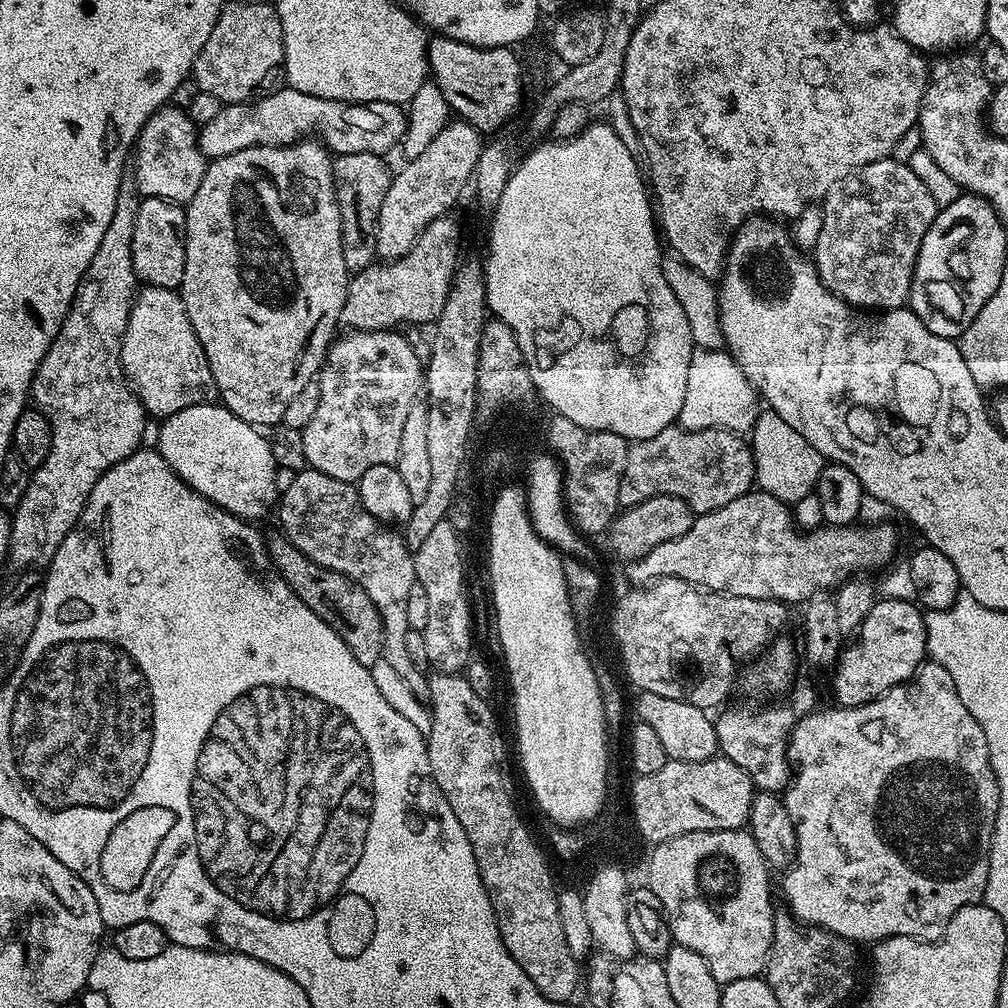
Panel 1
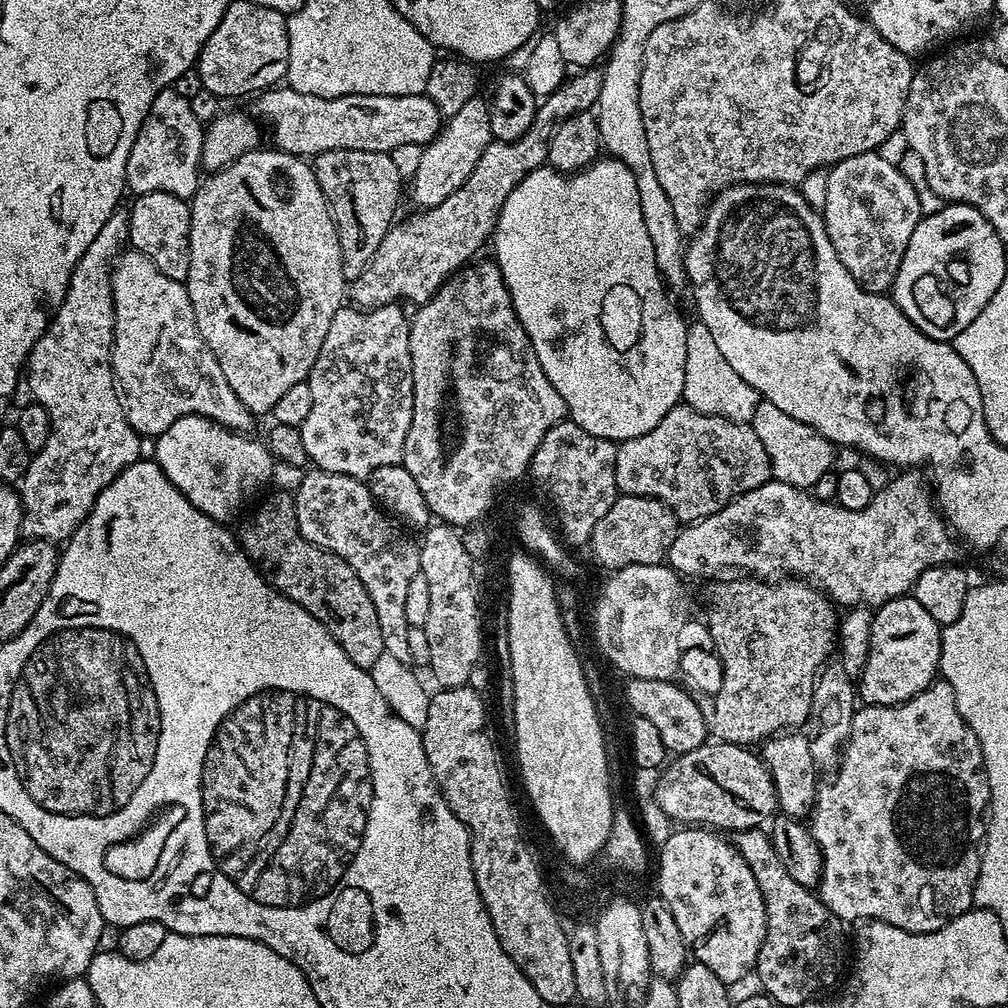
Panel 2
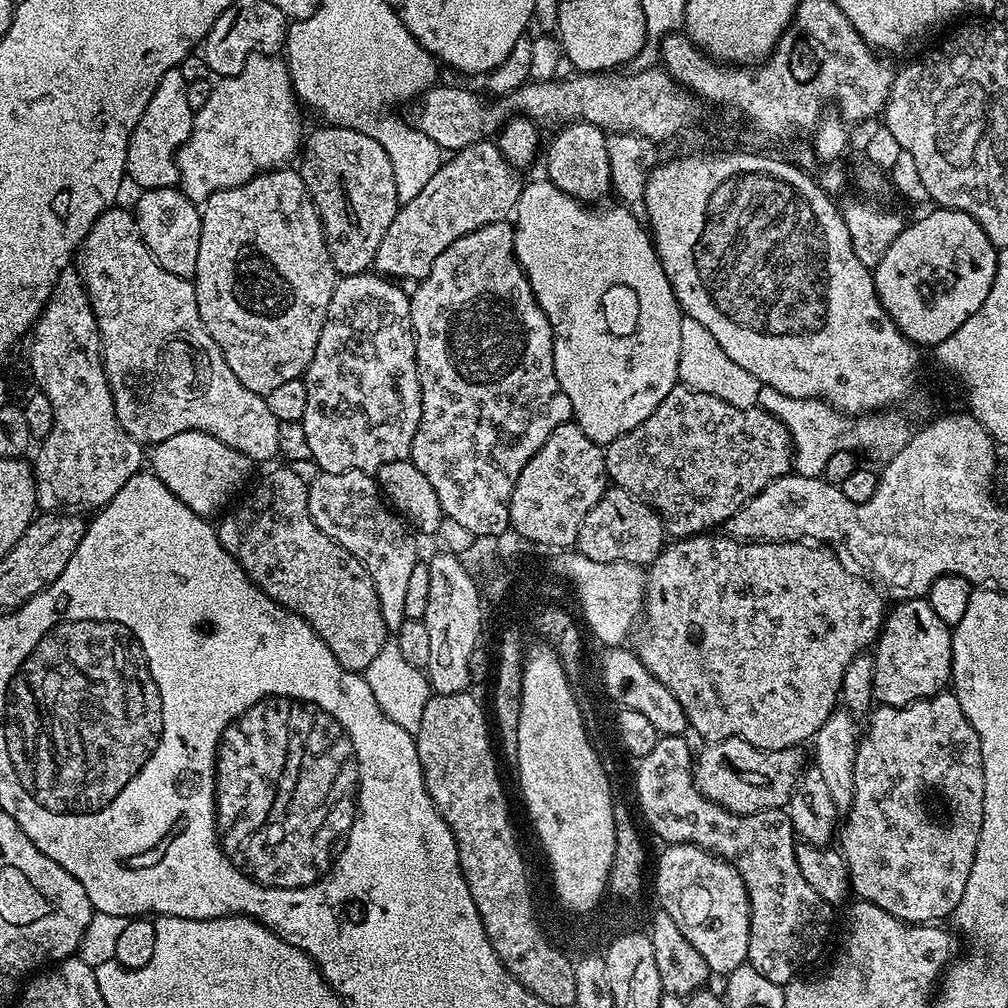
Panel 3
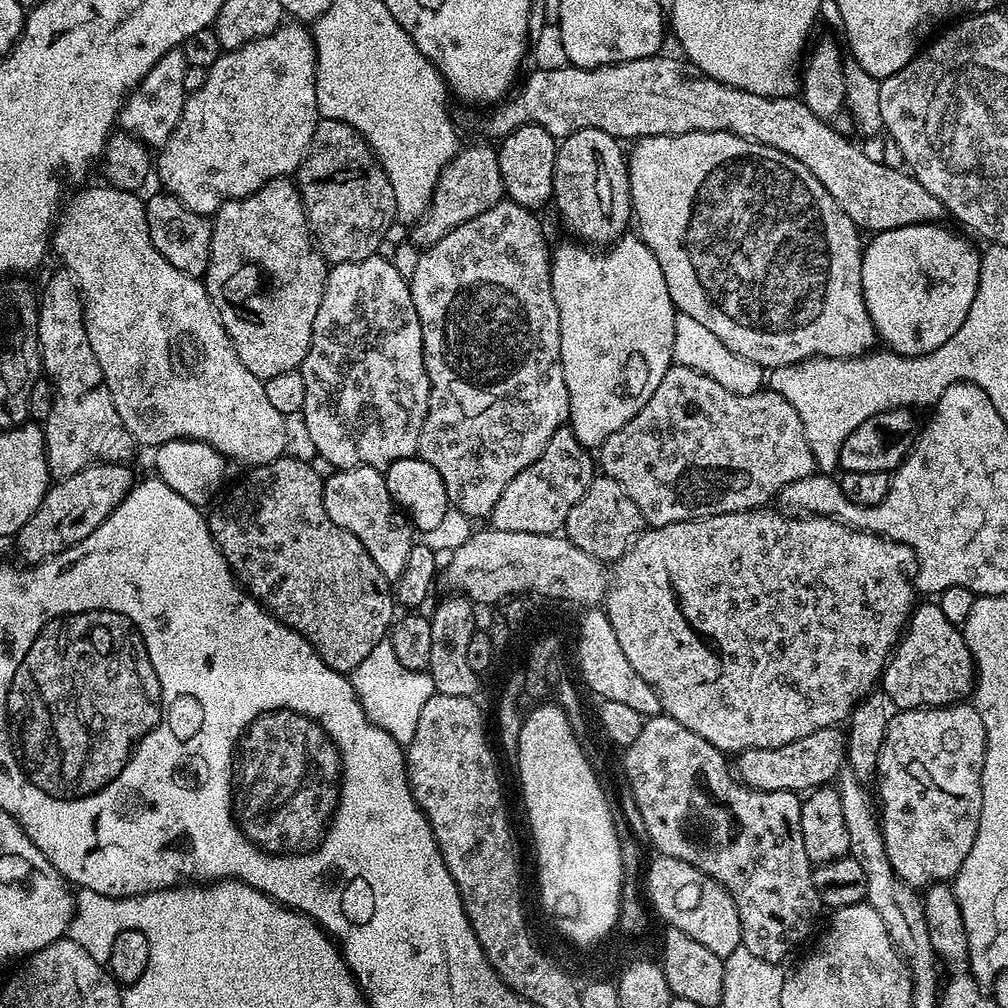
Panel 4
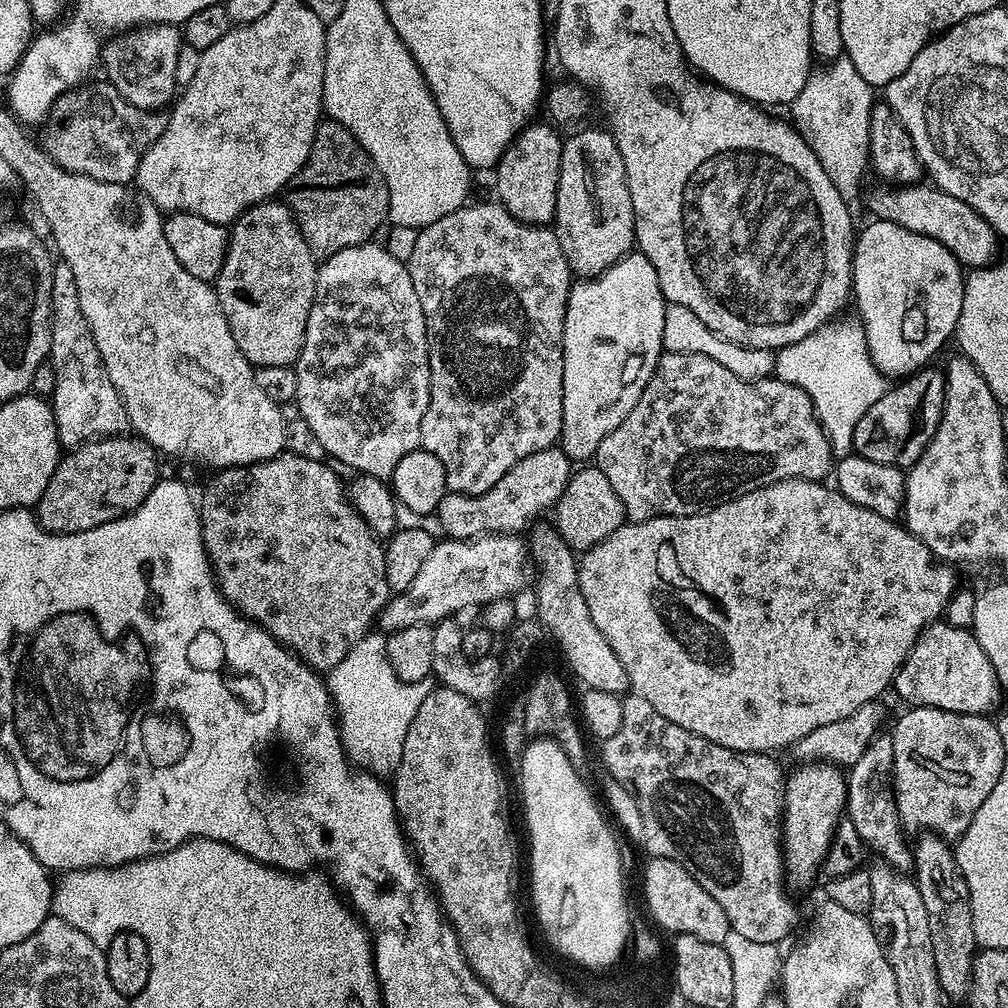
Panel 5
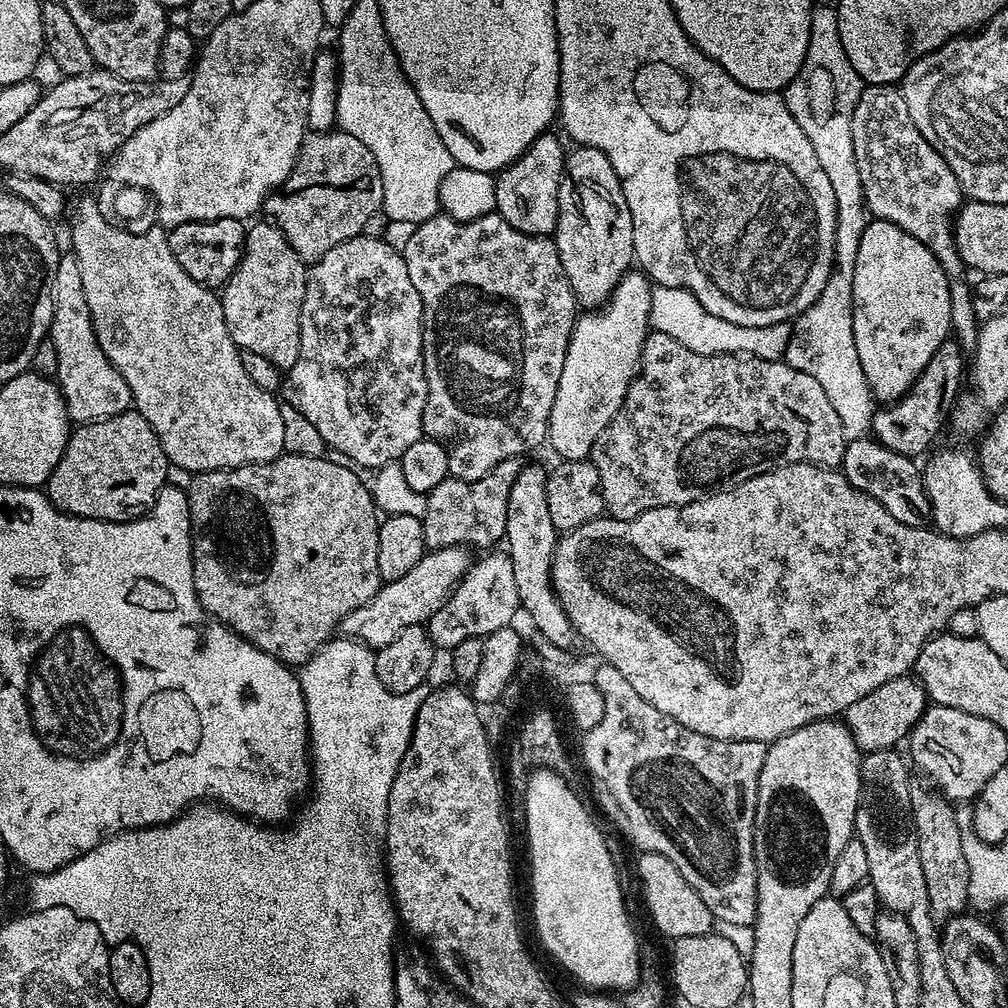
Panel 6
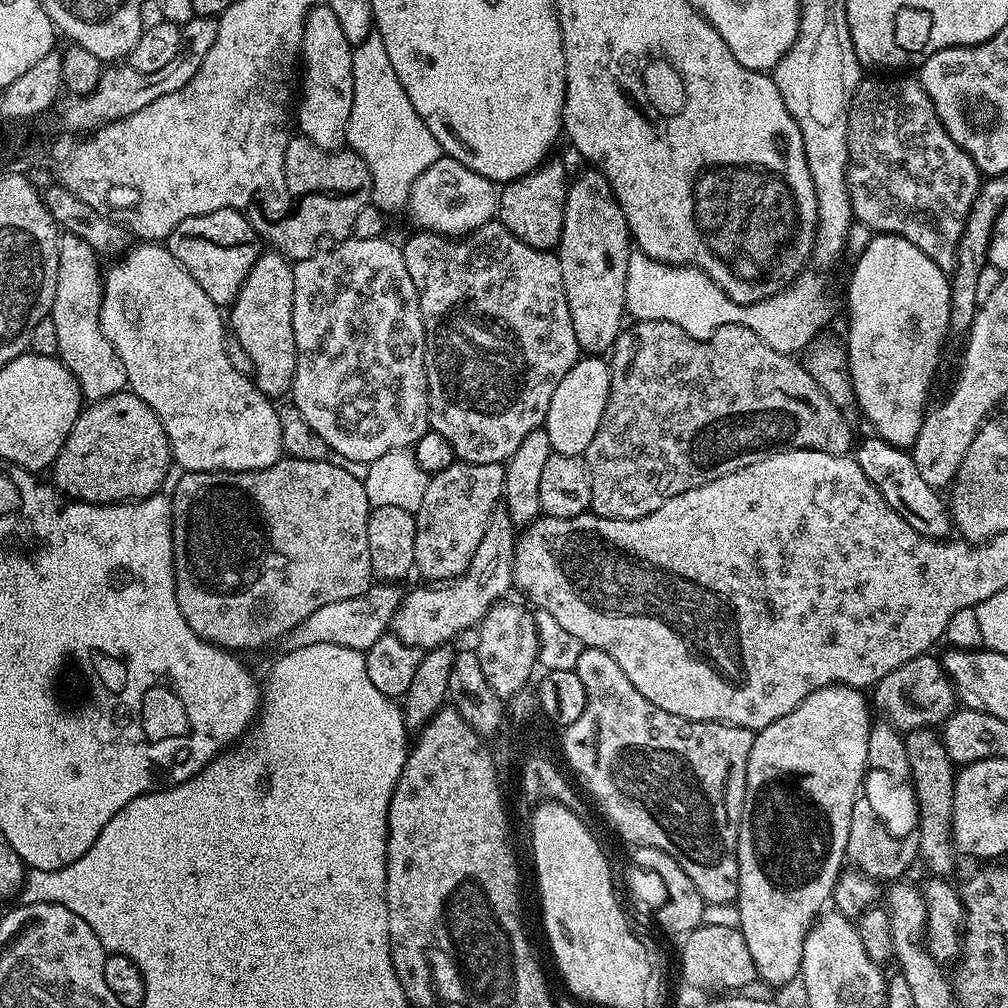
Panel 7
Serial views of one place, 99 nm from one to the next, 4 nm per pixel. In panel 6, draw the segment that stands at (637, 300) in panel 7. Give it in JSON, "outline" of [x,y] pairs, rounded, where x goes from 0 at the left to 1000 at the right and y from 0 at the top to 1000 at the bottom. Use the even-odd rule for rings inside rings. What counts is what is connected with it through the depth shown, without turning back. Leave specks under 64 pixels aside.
{"outline":[[[656,282],[650,283],[645,296],[646,328],[665,331],[669,339],[677,339],[681,347],[688,347],[688,351],[701,353],[737,353],[748,357],[777,357],[782,336],[786,333],[782,321],[769,321],[755,325],[728,323],[728,319],[720,319],[716,315],[708,315],[680,286],[662,286]]]}

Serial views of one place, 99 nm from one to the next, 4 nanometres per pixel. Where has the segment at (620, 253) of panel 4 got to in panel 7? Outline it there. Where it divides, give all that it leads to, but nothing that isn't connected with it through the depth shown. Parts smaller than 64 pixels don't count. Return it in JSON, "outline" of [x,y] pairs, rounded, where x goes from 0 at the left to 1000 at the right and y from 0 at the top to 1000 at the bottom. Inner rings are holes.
{"outline":[[[583,351],[571,358],[571,362],[554,379],[550,395],[546,395],[546,407],[540,416],[539,425],[544,428],[546,442],[554,450],[578,452],[593,431],[601,399],[605,395],[607,367],[602,356],[591,351]]]}

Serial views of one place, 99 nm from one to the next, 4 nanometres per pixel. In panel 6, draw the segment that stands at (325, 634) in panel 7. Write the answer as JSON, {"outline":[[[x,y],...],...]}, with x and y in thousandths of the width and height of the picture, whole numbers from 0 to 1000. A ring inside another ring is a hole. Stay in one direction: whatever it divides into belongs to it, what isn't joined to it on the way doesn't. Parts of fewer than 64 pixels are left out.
{"outline":[[[460,542],[422,547],[415,562],[410,562],[403,569],[399,569],[399,573],[378,578],[367,597],[355,601],[355,605],[347,605],[347,609],[339,613],[336,626],[342,632],[364,639],[372,645],[383,641],[383,637],[391,637],[391,633],[395,633],[395,629],[399,629],[403,621],[424,620],[425,615],[443,597],[464,568],[464,548],[465,545]]]}

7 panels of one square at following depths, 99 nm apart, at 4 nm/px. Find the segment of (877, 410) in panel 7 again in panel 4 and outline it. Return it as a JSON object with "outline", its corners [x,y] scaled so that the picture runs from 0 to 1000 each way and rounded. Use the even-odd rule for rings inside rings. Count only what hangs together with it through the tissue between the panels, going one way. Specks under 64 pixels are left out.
{"outline":[[[936,221],[927,222],[908,222],[907,224],[895,224],[891,228],[879,228],[878,230],[870,230],[864,235],[865,238],[856,243],[855,249],[855,292],[859,300],[859,308],[863,312],[863,315],[869,324],[869,332],[874,338],[877,337],[884,348],[890,349],[892,353],[914,353],[923,347],[931,347],[931,343],[935,343],[946,331],[946,327],[950,327],[950,323],[954,323],[954,319],[958,319],[958,312],[962,312],[962,300],[966,300],[966,292],[970,292],[970,272],[972,271],[972,255],[973,251],[968,250],[968,246],[959,238],[959,233],[951,234],[948,230],[943,230],[940,226],[936,226]]]}

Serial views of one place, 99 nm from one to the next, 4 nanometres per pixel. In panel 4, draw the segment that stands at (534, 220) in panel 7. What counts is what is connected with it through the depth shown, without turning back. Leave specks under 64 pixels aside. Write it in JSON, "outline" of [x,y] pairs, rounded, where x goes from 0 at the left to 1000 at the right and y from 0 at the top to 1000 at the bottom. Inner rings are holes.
{"outline":[[[529,123],[514,125],[506,134],[499,136],[492,147],[492,156],[501,195],[514,204],[529,208],[536,208],[540,201],[545,201],[548,198],[553,146],[553,136],[538,129],[538,125]]]}

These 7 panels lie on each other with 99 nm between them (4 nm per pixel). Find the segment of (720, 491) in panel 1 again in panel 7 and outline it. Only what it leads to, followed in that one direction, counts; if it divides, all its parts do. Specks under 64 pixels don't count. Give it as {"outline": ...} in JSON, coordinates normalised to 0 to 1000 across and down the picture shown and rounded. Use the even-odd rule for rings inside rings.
{"outline":[[[633,317],[624,320],[622,324],[616,328],[615,333],[611,336],[610,341],[605,346],[605,364],[607,367],[607,379],[605,383],[605,395],[601,399],[601,407],[597,411],[597,419],[593,423],[593,431],[589,431],[589,438],[585,438],[585,442],[579,448],[579,455],[585,462],[585,470],[587,471],[587,503],[586,507],[593,512],[601,514],[610,514],[610,516],[628,516],[629,514],[637,514],[641,510],[645,510],[649,506],[653,506],[653,502],[657,502],[665,494],[669,494],[673,490],[677,490],[681,486],[688,486],[692,482],[700,482],[700,478],[708,478],[708,474],[716,474],[720,470],[728,470],[728,466],[736,466],[740,462],[744,462],[748,458],[752,458],[757,452],[763,448],[777,446],[780,444],[803,444],[804,446],[815,446],[819,450],[831,450],[832,452],[840,452],[847,444],[847,426],[840,422],[836,417],[835,411],[828,405],[827,399],[820,394],[811,378],[802,369],[801,364],[797,360],[793,361],[793,356],[787,355],[783,350],[773,349],[764,343],[760,343],[760,339],[756,339],[756,335],[752,335],[752,331],[748,331],[748,327],[744,327],[740,323],[732,323],[731,321],[721,321],[710,326],[709,331],[702,337],[689,337],[687,333],[682,333],[677,327],[677,323],[669,323],[669,319],[657,319],[656,317]]]}

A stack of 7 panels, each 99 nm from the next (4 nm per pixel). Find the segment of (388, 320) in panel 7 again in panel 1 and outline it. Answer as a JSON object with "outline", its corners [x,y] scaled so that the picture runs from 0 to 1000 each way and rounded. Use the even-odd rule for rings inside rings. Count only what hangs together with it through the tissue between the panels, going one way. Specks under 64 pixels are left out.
{"outline":[[[349,327],[341,331],[345,333],[339,334],[340,332],[338,332],[336,335],[330,336],[325,346],[325,352],[321,354],[321,359],[318,361],[315,370],[315,380],[317,382],[315,407],[312,407],[312,415],[308,415],[308,419],[300,426],[306,463],[314,464],[319,470],[327,470],[327,474],[335,474],[339,478],[352,481],[359,474],[359,470],[363,470],[363,466],[367,466],[367,462],[392,461],[395,454],[395,442],[399,442],[399,423],[403,423],[403,411],[407,411],[407,403],[414,400],[419,389],[419,357],[413,354],[408,339],[403,334],[396,333],[395,330],[396,328],[393,327],[378,327],[375,329]]]}

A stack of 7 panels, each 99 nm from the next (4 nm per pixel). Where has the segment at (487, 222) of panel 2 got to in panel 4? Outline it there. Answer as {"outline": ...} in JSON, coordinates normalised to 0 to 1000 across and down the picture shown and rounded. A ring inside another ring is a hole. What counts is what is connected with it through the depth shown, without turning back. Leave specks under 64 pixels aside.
{"outline":[[[468,143],[457,146],[444,164],[438,169],[438,173],[433,182],[433,188],[429,190],[429,200],[418,218],[408,223],[409,238],[416,244],[424,244],[435,240],[450,224],[470,216],[478,208],[486,208],[486,204],[501,197],[498,173],[494,169],[494,157],[492,147],[483,147],[480,143]]]}

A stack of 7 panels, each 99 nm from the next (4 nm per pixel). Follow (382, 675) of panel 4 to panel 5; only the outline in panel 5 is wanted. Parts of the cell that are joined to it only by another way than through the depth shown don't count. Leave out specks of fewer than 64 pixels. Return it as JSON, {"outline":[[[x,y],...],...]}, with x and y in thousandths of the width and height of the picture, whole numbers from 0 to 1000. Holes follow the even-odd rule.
{"outline":[[[370,625],[357,635],[324,668],[325,689],[329,691],[332,705],[335,707],[337,735],[350,759],[370,768],[392,767],[399,752],[399,740],[403,736],[403,724],[415,708],[415,700],[427,688],[431,679],[428,674],[419,677],[399,677],[383,653],[384,630],[380,626]]]}

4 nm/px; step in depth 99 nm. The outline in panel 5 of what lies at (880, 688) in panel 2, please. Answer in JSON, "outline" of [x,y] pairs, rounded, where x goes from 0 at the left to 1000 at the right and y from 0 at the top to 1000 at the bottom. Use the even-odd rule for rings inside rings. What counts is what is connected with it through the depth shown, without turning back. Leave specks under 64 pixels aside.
{"outline":[[[938,617],[923,619],[914,627],[903,649],[889,666],[887,687],[890,687],[901,700],[930,702],[959,710],[974,710],[983,707],[983,702],[987,703],[993,697],[991,694],[994,693],[992,678],[982,653],[978,653],[978,645],[974,645],[974,641],[961,624],[947,623]]]}

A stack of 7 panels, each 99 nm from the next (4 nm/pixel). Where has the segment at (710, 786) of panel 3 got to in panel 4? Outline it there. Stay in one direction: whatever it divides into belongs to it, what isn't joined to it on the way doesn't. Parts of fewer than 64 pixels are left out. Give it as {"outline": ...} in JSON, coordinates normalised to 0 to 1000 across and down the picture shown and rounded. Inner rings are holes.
{"outline":[[[832,721],[808,724],[792,736],[780,736],[771,742],[740,742],[728,754],[728,762],[737,777],[764,784],[780,784],[791,788],[824,779],[839,758],[839,730]]]}

